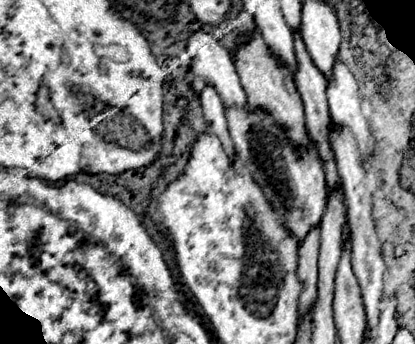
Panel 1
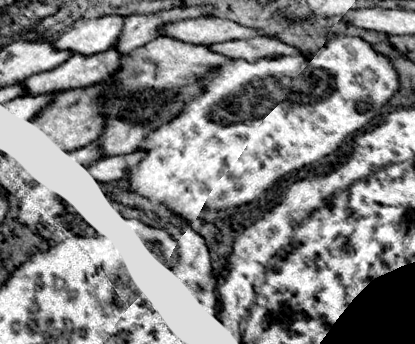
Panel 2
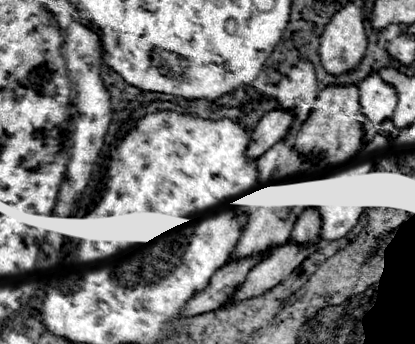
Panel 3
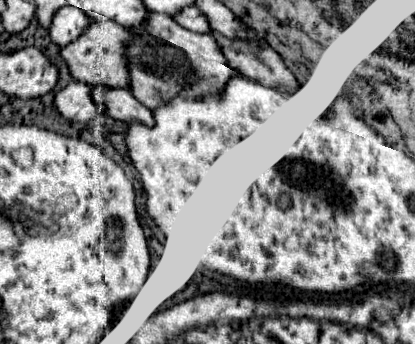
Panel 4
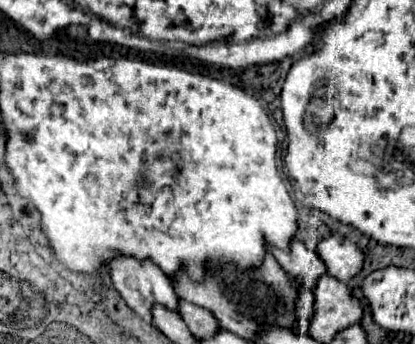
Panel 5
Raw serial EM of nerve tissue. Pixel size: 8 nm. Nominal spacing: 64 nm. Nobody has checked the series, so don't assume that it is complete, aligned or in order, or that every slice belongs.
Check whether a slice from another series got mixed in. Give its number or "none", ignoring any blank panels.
none

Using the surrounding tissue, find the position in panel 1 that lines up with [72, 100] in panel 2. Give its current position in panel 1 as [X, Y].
[278, 62]

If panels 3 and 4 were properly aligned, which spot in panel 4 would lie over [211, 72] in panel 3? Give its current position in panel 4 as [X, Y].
[106, 184]

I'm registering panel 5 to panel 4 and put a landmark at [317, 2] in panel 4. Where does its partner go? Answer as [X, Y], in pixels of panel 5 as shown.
[59, 315]

